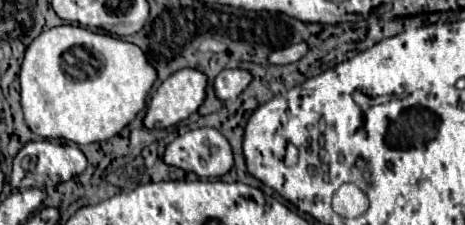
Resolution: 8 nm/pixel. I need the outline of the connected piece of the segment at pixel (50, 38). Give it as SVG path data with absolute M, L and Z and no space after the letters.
M62 25L44 31L34 39L24 55L20 69L22 109L32 133L44 139L66 139L74 143L96 143L120 133L146 105L146 95L156 81L156 69L148 63L140 47L120 41L106 33L94 33L76 25Z

